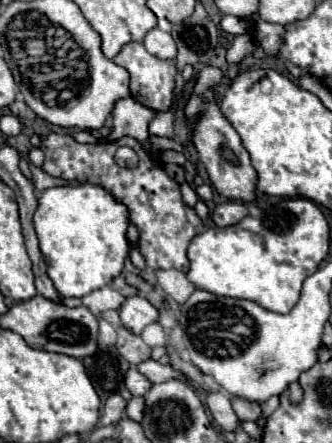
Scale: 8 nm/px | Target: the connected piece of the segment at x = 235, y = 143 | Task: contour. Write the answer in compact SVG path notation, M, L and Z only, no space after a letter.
M203 68L199 72L199 78L197 78L197 84L193 88L193 96L189 98L187 106L185 106L185 114L191 118L195 114L201 114L201 120L199 124L195 126L195 134L193 134L193 144L197 148L197 154L199 154L199 160L203 162L205 170L207 170L207 176L213 184L213 188L225 196L225 198L231 198L231 200L243 200L243 202L253 202L257 198L257 172L253 170L251 166L251 160L249 160L249 154L247 150L241 146L241 138L239 134L231 128L231 124L225 120L225 116L221 114L217 102L215 102L215 96L213 96L213 90L211 86L215 86L219 80L223 78L221 70L219 68Z

